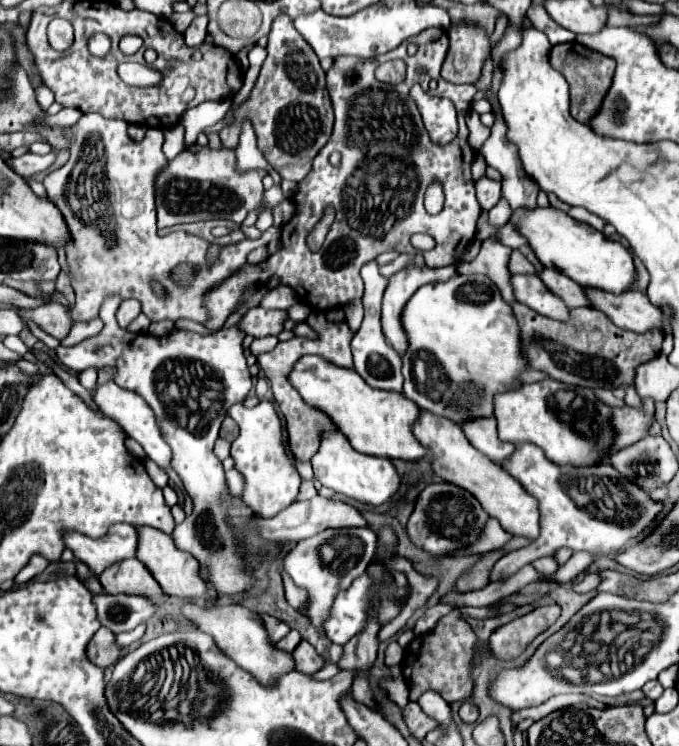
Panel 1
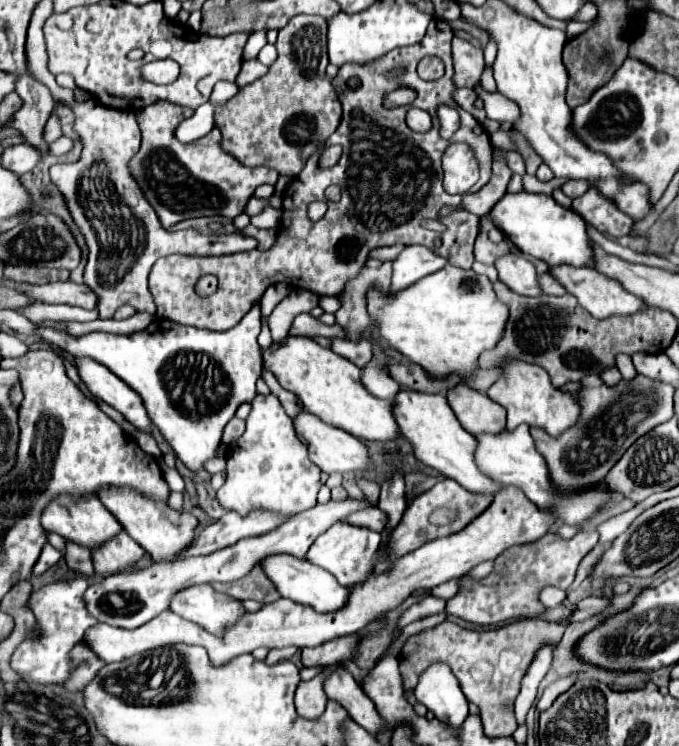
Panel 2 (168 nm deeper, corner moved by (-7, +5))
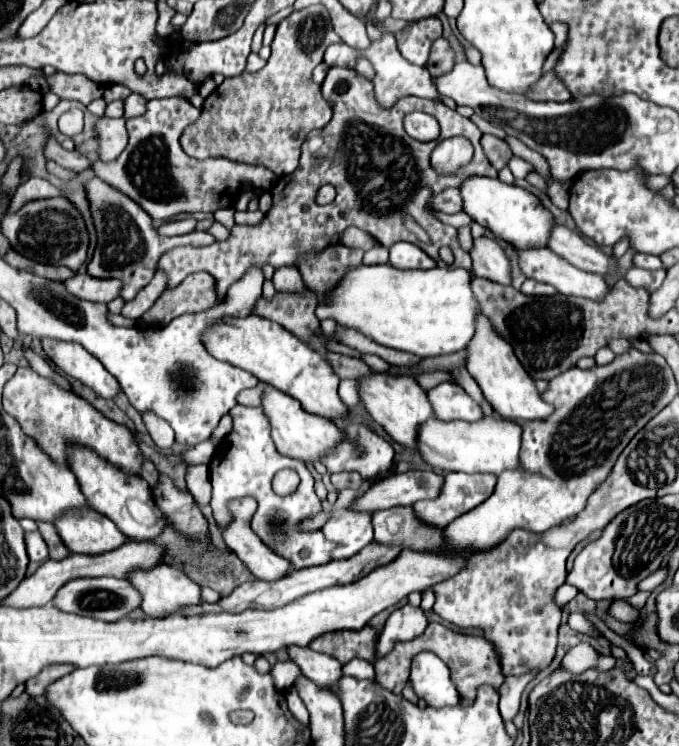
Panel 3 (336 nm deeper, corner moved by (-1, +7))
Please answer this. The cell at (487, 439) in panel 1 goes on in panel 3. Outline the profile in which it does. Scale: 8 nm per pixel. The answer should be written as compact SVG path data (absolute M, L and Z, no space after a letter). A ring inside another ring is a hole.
M450 382L438 384L436 388L428 390L428 400L434 408L436 418L444 422L450 420L476 422L484 418L480 404L476 404L476 400L472 400L458 384L450 384Z

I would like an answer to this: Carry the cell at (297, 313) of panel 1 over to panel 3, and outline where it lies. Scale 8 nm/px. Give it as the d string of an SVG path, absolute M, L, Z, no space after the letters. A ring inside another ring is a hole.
M390 264L358 266L316 308L318 320L334 318L356 328L382 346L412 352L418 358L442 356L464 350L476 332L478 304L464 268L398 270Z

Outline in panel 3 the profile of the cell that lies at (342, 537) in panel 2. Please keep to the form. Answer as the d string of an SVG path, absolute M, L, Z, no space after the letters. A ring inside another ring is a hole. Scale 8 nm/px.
M364 482L360 490L342 490L336 504L329 503L327 499L321 501L323 509L330 509L332 513L332 518L322 528L326 540L332 540L336 544L336 550L332 550L332 560L350 558L368 542L372 542L370 514L350 512L346 508L352 498L356 498L360 492L366 492L370 486L372 482Z

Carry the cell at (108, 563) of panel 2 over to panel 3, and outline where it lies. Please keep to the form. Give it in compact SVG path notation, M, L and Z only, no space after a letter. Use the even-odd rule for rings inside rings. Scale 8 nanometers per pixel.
M78 510L68 512L56 522L56 530L70 552L76 554L104 554L114 548L120 548L128 542L128 538L108 520L104 514L96 510Z

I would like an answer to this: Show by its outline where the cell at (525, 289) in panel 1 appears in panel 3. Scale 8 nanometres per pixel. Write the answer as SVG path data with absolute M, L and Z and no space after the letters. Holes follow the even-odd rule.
M492 238L474 240L474 248L470 250L474 276L510 286L512 284L512 266L510 258L504 254L500 244Z

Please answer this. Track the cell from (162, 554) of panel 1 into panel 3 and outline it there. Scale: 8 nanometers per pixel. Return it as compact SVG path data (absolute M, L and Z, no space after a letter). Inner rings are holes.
M72 446L68 450L68 464L70 464L70 470L76 474L80 490L86 496L90 508L108 516L124 536L136 542L154 540L164 532L164 528L170 526L168 518L160 512L160 508L156 508L156 500L152 500L152 490L144 478L128 476L120 472L116 466L104 462L92 450L80 448L80 446L78 448Z

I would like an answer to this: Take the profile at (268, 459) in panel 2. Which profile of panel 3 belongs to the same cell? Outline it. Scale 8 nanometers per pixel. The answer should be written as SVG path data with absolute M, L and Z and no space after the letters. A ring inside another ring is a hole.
M238 404L236 408L230 410L230 414L234 418L232 432L216 446L216 452L210 460L212 498L220 498L220 500L210 502L212 512L214 512L214 504L216 504L214 514L220 514L218 502L222 502L226 506L230 500L250 496L258 502L258 510L254 512L254 516L250 520L250 528L254 528L254 532L260 536L260 540L266 546L270 546L278 556L290 560L296 570L326 564L330 560L330 552L332 552L334 544L328 542L322 536L322 532L300 532L296 528L296 524L302 518L314 516L316 512L322 510L320 500L314 492L314 478L312 478L310 470L306 468L304 462L292 460L292 458L288 458L288 456L284 456L276 450L276 446L270 438L268 416L264 416L262 406L252 408L252 406L240 406ZM282 468L294 468L300 474L300 486L290 496L278 496L278 494L274 494L274 490L270 486L274 474Z

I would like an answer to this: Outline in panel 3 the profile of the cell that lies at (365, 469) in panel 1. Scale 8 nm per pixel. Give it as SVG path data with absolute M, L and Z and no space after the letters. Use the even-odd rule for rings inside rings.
M268 386L264 390L262 406L270 418L270 424L272 424L272 440L284 456L302 460L306 464L320 462L328 452L332 452L332 448L336 448L342 442L342 430L332 420L308 414L296 398L288 396L272 386Z

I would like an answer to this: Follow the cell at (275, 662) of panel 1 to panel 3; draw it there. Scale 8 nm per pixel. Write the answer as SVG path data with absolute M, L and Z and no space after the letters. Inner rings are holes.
M160 564L154 570L148 572L134 572L130 576L132 584L138 588L138 592L142 594L142 610L146 616L152 618L166 618L172 614L178 614L180 610L188 608L188 606L200 606L204 604L202 600L202 586L196 584L194 580L190 580L180 568L172 566L172 564Z

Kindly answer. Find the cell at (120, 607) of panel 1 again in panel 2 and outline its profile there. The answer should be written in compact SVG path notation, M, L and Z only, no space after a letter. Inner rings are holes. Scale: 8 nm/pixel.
M346 498L342 502L330 500L328 504L316 504L314 508L306 510L302 514L296 514L294 518L290 518L288 522L284 522L282 526L278 526L276 530L272 530L268 534L254 536L254 538L244 538L244 540L236 542L234 546L228 546L228 548L218 550L214 554L186 558L182 562L154 564L154 566L150 566L146 570L138 570L138 572L130 572L130 574L124 572L124 574L106 576L106 578L102 578L102 582L92 582L88 586L88 590L84 592L86 610L98 622L106 622L110 626L132 630L134 626L146 624L152 618L156 618L162 610L166 610L168 604L170 604L172 594L176 594L178 590L182 590L186 586L238 580L238 578L246 576L250 572L250 568L256 566L268 554L286 552L286 554L304 558L308 548L312 546L312 542L318 538L318 534L322 534L324 530L328 530L332 524L340 522L342 518L352 514L354 510L364 510L368 506L372 506L368 502L368 498L360 498L360 500Z

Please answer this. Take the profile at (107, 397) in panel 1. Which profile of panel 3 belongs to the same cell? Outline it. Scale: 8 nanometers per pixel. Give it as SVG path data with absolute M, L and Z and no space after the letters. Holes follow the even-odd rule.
M42 340L42 348L64 374L80 380L84 386L92 388L100 398L114 400L120 394L120 384L114 380L114 376L100 364L96 356L92 356L80 344Z

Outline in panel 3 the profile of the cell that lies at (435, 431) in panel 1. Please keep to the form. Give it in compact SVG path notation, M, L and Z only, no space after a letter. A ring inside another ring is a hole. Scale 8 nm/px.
M374 374L362 380L360 396L364 402L364 408L370 412L370 416L384 426L384 430L402 446L418 452L418 428L426 420L434 418L432 404L428 400L426 390L412 378L412 376L390 376L390 374Z

